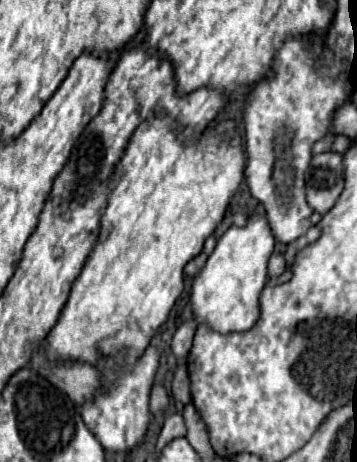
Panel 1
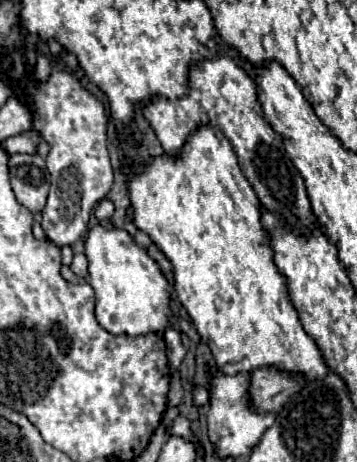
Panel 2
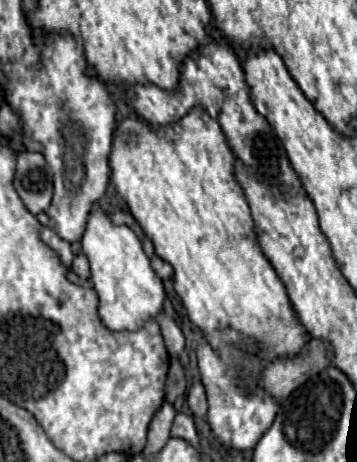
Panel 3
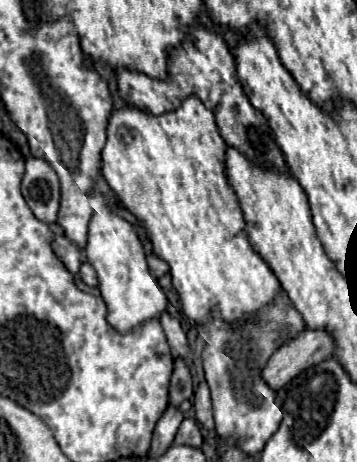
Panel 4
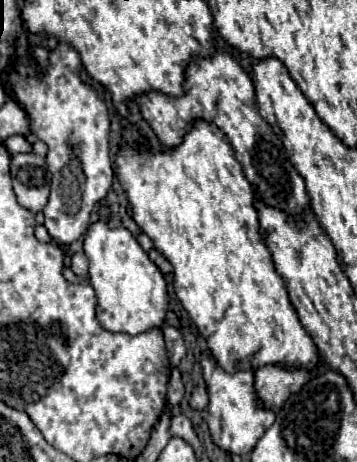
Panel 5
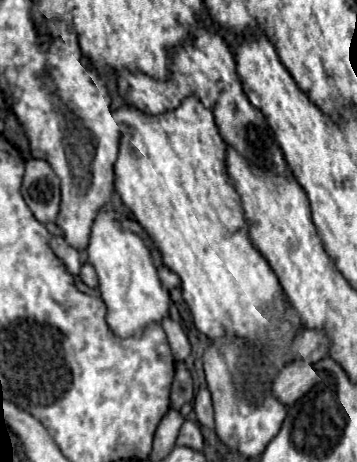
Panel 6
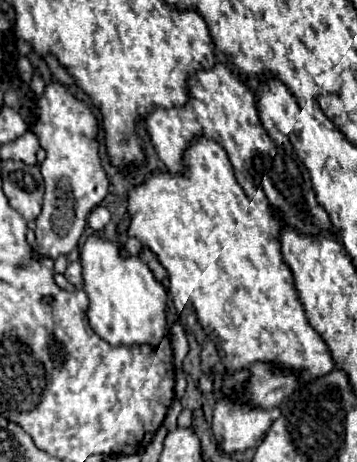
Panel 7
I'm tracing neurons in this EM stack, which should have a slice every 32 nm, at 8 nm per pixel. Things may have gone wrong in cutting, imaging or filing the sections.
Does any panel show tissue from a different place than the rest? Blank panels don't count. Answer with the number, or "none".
none

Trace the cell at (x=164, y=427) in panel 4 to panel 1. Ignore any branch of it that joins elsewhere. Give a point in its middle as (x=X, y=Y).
(x=196, y=433)

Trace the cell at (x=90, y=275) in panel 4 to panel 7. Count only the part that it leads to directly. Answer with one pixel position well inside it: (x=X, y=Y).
(x=73, y=275)

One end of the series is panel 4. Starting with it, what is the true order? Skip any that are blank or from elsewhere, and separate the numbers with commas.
4, 6, 3, 1, 5, 2, 7

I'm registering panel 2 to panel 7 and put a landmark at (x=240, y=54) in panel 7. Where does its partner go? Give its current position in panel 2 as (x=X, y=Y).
(x=245, y=46)

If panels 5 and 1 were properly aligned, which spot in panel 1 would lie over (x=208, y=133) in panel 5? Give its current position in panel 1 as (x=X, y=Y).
(x=148, y=133)

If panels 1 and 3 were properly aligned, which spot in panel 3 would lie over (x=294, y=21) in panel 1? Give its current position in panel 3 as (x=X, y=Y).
(x=62, y=21)

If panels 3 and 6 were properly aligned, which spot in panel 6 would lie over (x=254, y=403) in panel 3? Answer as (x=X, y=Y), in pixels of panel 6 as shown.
(x=260, y=411)

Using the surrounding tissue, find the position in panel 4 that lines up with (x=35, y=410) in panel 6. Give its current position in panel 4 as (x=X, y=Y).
(x=34, y=408)

